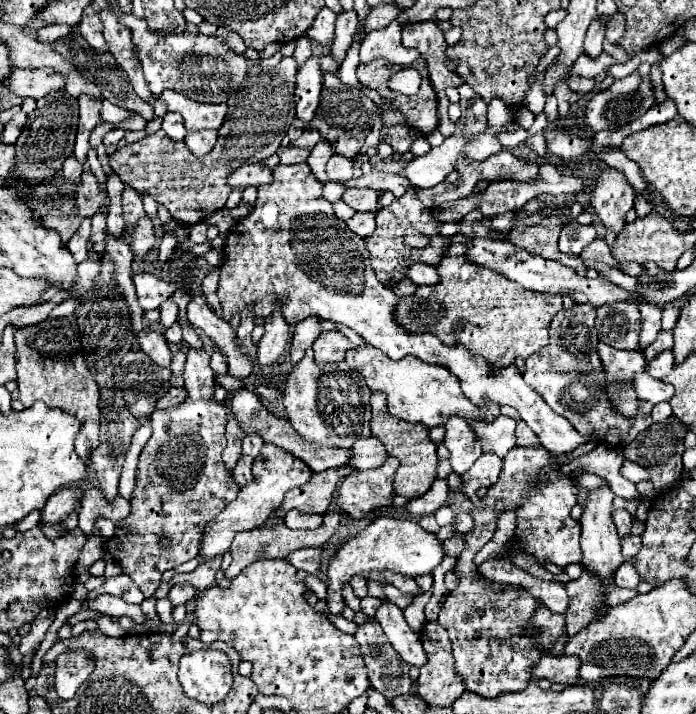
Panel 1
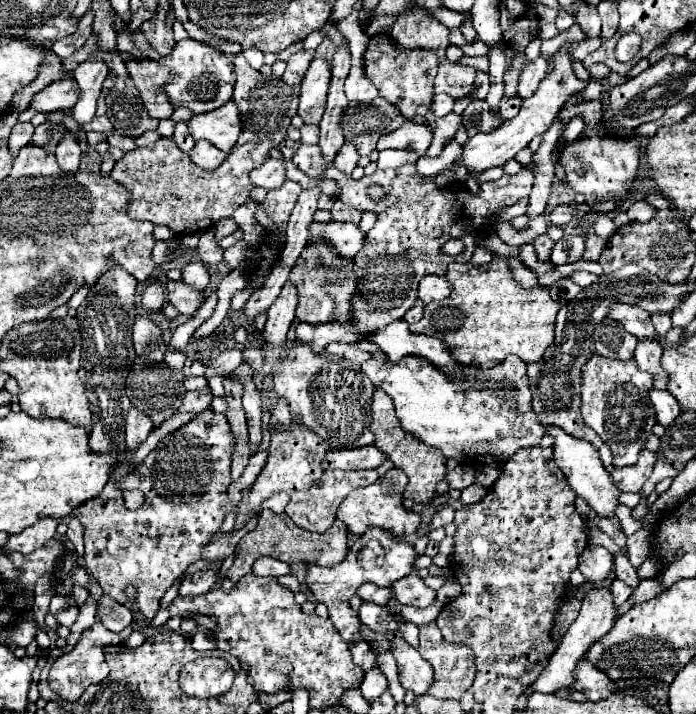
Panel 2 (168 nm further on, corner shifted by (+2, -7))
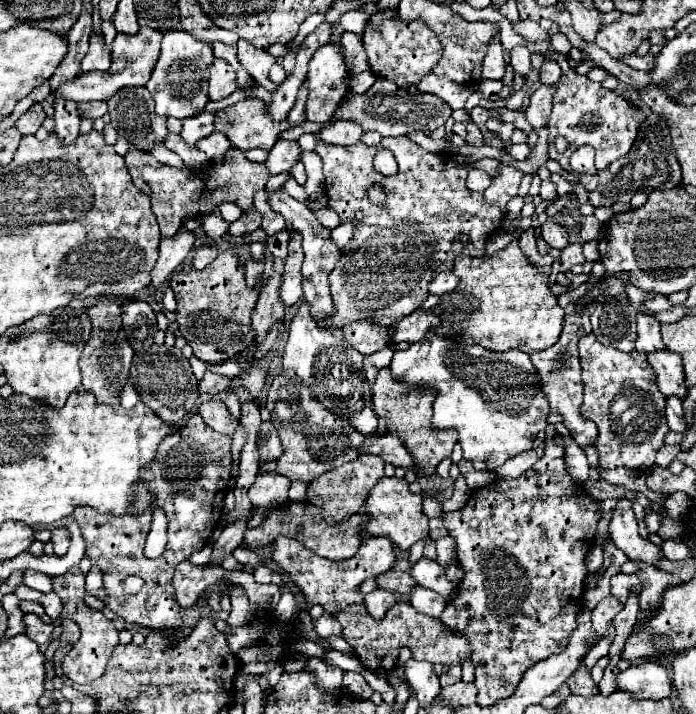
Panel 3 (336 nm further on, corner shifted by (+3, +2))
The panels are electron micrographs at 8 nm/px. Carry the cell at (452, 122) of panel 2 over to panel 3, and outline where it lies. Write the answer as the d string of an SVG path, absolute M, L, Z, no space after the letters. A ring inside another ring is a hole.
M377 79L375 85L363 95L347 95L337 111L339 119L355 121L361 125L363 133L379 131L383 137L407 135L413 131L435 131L451 117L451 107L435 95L411 95L407 89L397 87L393 81Z

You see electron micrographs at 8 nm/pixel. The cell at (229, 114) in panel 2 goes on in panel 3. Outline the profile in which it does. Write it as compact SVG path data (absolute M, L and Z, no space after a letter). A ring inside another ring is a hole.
M245 99L217 111L215 123L215 131L225 133L231 145L241 151L255 147L271 149L279 135L289 127L291 123L287 123L287 119L275 123L271 117L267 117L265 103L259 99Z

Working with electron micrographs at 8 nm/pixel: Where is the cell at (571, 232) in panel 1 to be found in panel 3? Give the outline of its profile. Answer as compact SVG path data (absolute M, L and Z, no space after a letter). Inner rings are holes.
M567 243L567 247L561 251L561 273L567 273L573 265L583 263L583 245L581 243Z

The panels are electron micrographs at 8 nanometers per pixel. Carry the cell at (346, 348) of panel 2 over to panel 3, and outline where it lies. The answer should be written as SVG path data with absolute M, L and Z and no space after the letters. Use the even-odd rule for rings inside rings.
M357 321L357 323L345 325L343 327L343 337L361 355L377 353L377 351L385 349L391 343L389 329L379 327L375 323L365 323L365 321Z

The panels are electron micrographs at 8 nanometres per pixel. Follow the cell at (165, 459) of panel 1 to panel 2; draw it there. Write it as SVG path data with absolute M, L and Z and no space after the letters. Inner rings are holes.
M210 410L200 412L190 424L184 424L174 434L166 436L154 452L146 456L142 464L138 464L130 474L106 484L102 496L88 500L86 504L74 510L74 516L84 526L84 568L88 576L102 588L104 594L130 608L134 614L138 612L146 626L150 626L152 618L160 608L160 600L166 590L174 584L174 580L194 562L202 558L204 546L210 542L212 534L216 534L232 510L228 498L230 478L230 462L234 454L234 434L230 432L230 424L224 414L214 414ZM140 488L146 496L144 504L138 510L128 510L122 498L124 490ZM134 584L138 588L138 600L128 600L124 588Z

